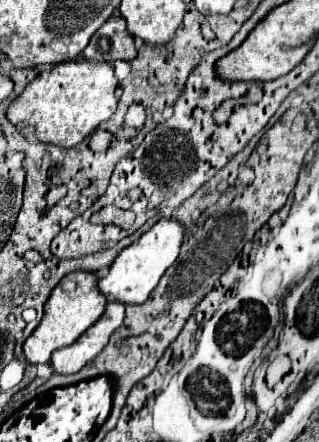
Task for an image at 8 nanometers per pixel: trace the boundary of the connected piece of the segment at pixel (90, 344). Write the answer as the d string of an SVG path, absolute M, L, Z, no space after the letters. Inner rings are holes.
M107 302L103 316L91 328L87 328L85 334L81 334L71 346L53 352L51 356L53 372L57 374L79 372L105 348L109 336L123 324L123 318L125 318L125 306L119 306L119 302Z

